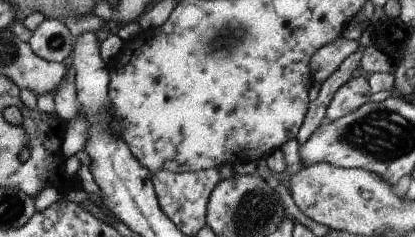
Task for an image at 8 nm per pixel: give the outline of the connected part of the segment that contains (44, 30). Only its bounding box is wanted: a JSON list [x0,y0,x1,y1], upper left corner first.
[27,19,75,63]

